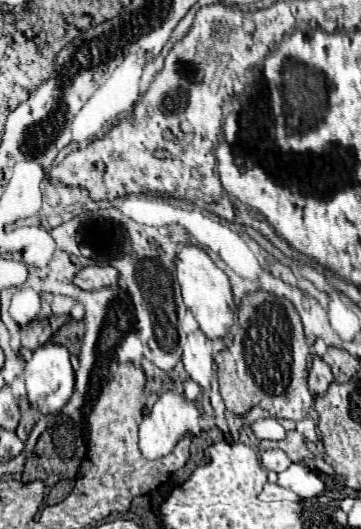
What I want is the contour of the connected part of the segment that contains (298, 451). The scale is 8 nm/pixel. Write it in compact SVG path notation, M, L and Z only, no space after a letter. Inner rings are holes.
M292 433L290 439L286 439L286 441L262 441L260 451L270 449L270 447L278 447L278 449L286 451L292 461L302 461L302 459L306 459L306 457L312 457L312 453L306 449L306 443L304 443L302 437L296 435L296 433Z

